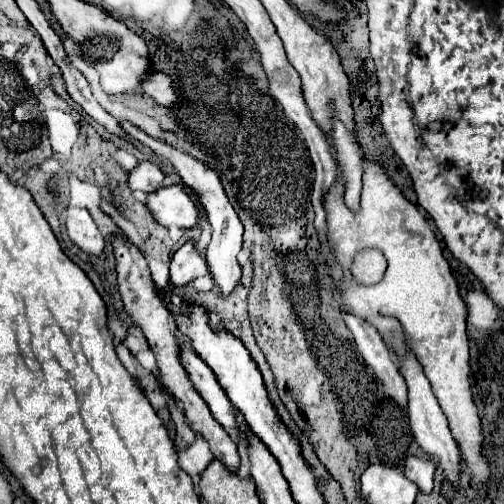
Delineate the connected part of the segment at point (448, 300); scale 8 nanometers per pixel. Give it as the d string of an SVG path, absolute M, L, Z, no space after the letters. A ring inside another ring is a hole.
M365 161L363 169L365 173L361 209L357 213L349 211L343 203L341 177L325 195L329 241L333 243L337 261L345 271L345 291L341 295L343 305L351 313L367 319L397 353L407 347L413 349L425 369L427 379L431 381L433 393L437 395L443 413L449 419L451 433L461 447L463 459L473 471L473 479L485 483L489 477L489 465L479 453L483 435L469 383L465 303L457 293L457 283L451 275L449 263L443 257L441 245L431 231L427 219L417 211L413 203L403 197L403 193L393 185L393 181L389 181L389 177L379 165ZM369 247L379 249L385 255L387 271L379 283L367 287L353 279L349 267L353 263L353 257Z

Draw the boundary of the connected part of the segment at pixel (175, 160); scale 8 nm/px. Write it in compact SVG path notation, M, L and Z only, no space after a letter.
M121 121L119 125L121 125L121 129L123 129L131 139L135 139L135 141L143 143L145 147L149 147L155 155L169 159L169 161L173 163L175 171L181 175L183 183L185 183L187 187L191 187L191 189L197 193L201 205L203 205L205 211L207 211L209 223L211 223L211 227L213 227L213 237L211 237L211 243L207 245L207 267L209 267L209 273L213 275L215 289L217 289L223 297L227 297L227 295L237 287L237 283L239 283L239 279L241 279L241 267L239 267L239 263L237 263L237 253L241 251L243 225L241 225L241 221L239 221L235 209L231 207L231 203L229 203L229 199L227 199L227 195L225 195L225 191L223 191L223 183L221 183L219 175L217 175L213 169L209 169L205 163L201 163L199 159L195 159L195 157L191 157L191 155L187 155L187 153L183 153L183 151L177 151L175 147L163 143L161 139L149 137L147 133L139 131L139 129L137 129L135 125L131 125L129 121Z

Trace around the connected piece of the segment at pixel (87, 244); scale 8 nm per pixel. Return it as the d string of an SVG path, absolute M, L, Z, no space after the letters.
M67 207L67 235L91 257L99 257L105 249L105 237L99 233L99 227L87 209Z

